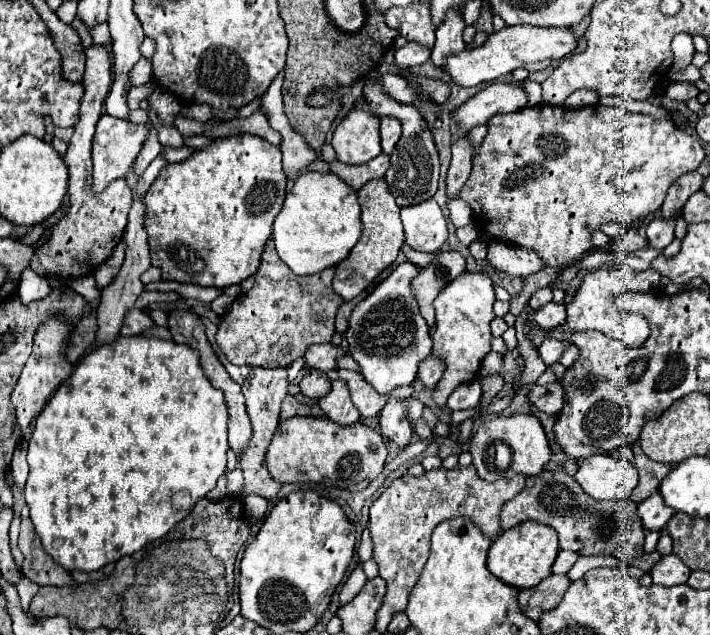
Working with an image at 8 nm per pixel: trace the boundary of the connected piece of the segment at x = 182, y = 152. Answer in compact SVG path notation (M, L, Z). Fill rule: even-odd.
M183 146L183 148L179 148L179 150L175 150L175 148L167 148L167 150L165 150L165 154L169 156L169 162L183 162L183 160L187 160L193 152L195 152L195 150L189 148L189 146Z

